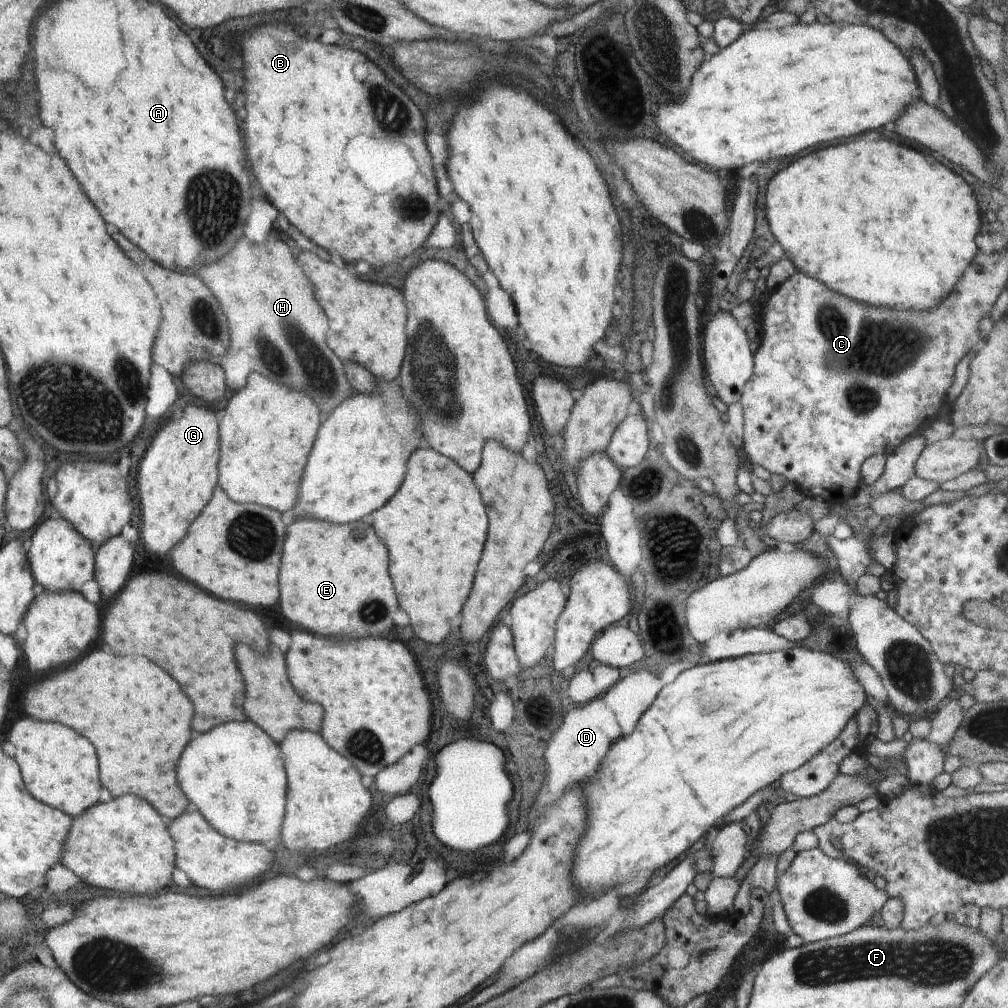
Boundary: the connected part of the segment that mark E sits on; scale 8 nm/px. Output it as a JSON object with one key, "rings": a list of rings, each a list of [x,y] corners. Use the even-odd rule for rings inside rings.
{"rings":[[[287,517],[278,606],[292,624],[298,624],[304,631],[314,632],[320,637],[357,639],[386,634],[394,624],[392,616],[398,608],[398,602],[388,574],[388,550],[384,542],[378,540],[369,521],[340,524],[312,517]]]}

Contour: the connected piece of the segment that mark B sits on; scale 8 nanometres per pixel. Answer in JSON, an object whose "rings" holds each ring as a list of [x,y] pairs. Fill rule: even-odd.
{"rings":[[[266,24],[250,30],[248,36],[244,34],[240,40],[240,48],[246,96],[245,152],[248,152],[250,168],[260,188],[266,192],[268,200],[278,208],[278,212],[282,212],[306,238],[324,250],[338,252],[346,262],[355,264],[358,260],[364,260],[370,266],[384,266],[408,256],[408,246],[410,250],[420,248],[430,236],[438,220],[438,210],[444,204],[440,202],[432,160],[424,144],[424,118],[414,102],[360,52],[300,36],[292,26],[286,24]],[[356,68],[368,70],[368,78],[356,80],[352,72]],[[358,136],[380,140],[380,150],[394,150],[390,144],[398,142],[404,150],[408,150],[406,166],[412,166],[412,174],[384,194],[372,194],[366,190],[356,172],[342,160],[342,152],[346,150],[350,138]]]}

